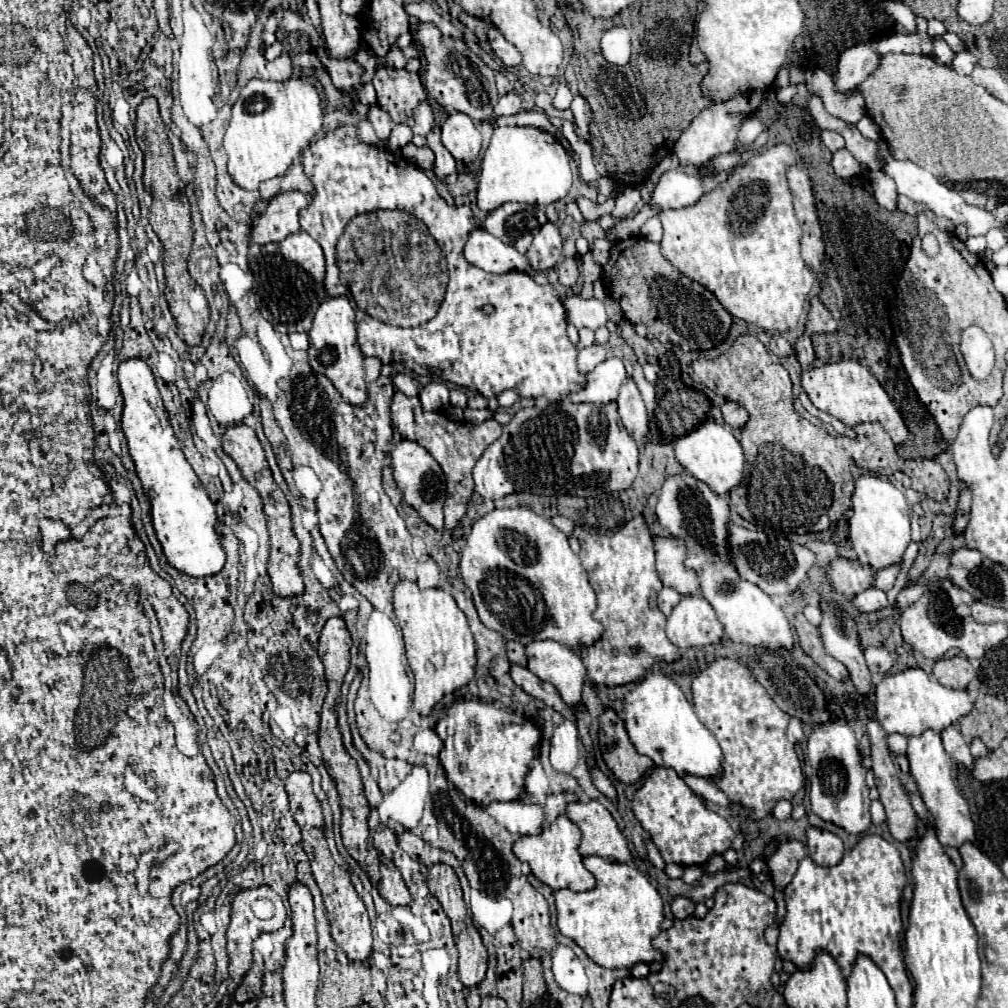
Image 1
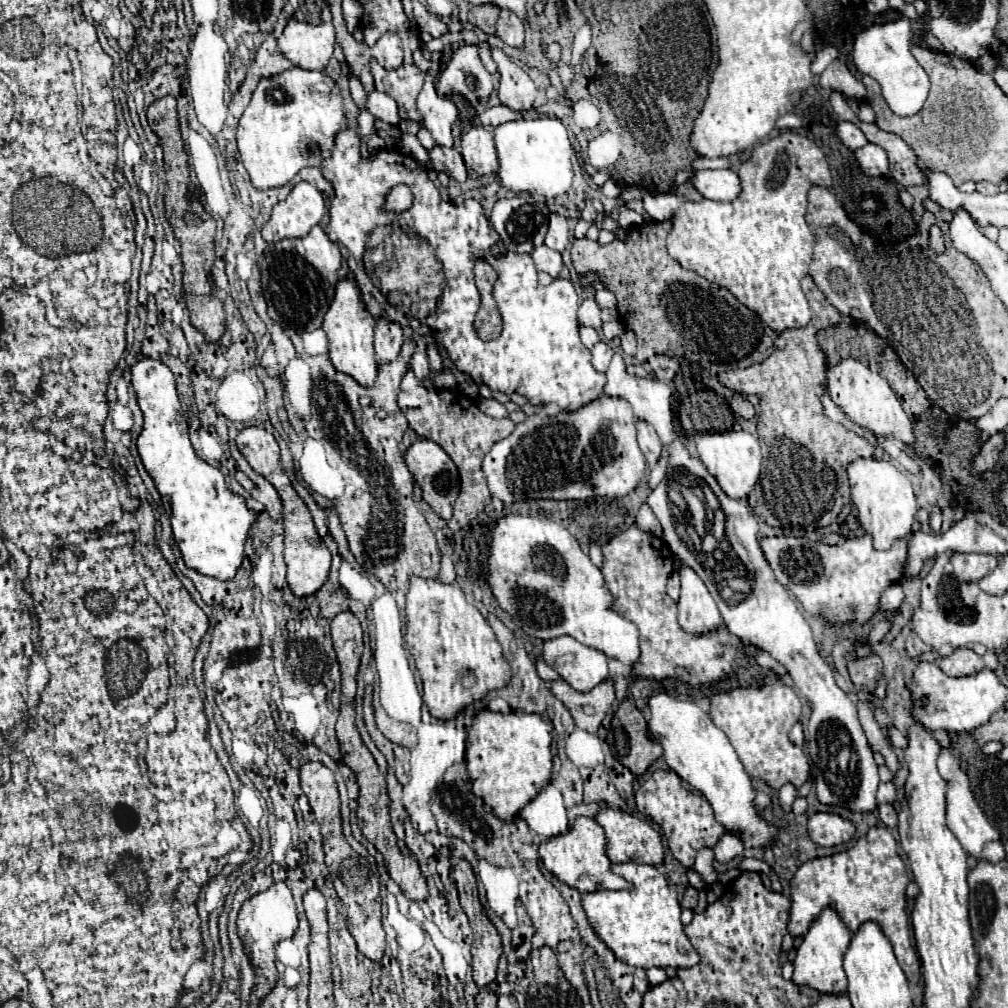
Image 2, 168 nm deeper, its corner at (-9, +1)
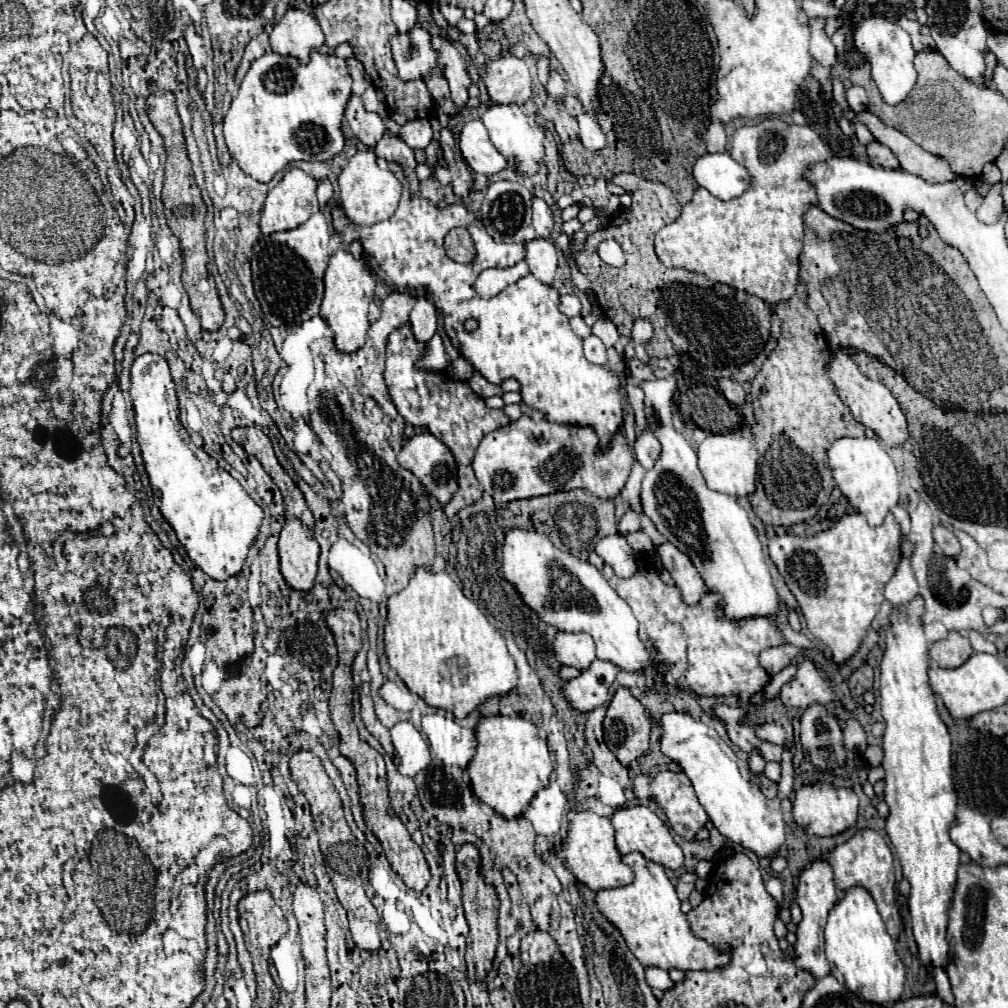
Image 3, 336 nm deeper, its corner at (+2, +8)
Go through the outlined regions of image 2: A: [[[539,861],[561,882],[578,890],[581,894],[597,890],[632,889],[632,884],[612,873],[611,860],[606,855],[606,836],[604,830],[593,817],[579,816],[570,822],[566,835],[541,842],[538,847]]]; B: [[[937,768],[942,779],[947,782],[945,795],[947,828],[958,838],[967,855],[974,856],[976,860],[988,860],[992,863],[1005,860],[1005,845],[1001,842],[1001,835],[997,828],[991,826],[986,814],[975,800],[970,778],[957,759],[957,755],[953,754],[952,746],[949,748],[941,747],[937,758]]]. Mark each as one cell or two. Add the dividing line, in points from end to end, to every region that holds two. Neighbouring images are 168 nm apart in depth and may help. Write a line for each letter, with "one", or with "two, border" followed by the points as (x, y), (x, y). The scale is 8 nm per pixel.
A: one
B: one

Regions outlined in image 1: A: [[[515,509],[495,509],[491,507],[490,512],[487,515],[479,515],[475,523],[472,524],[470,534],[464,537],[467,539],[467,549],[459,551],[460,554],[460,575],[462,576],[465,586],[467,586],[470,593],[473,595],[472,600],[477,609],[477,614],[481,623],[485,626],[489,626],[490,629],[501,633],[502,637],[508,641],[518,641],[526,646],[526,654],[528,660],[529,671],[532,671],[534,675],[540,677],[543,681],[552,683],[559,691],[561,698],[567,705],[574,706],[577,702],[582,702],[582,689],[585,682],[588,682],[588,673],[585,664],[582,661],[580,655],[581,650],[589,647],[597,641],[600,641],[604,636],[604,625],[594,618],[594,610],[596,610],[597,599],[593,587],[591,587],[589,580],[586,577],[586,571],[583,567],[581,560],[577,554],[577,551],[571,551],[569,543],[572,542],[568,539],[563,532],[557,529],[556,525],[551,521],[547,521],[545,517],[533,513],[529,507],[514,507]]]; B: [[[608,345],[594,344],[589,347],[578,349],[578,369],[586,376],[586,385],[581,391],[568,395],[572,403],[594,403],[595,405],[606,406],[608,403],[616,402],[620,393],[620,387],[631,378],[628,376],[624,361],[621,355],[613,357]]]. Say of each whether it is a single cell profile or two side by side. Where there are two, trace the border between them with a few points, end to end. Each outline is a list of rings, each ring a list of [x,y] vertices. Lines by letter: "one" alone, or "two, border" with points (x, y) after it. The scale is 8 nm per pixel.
A: two, border (526, 646), (533, 640), (550, 638), (579, 652)
B: two, border (609, 353), (597, 364), (586, 376)

